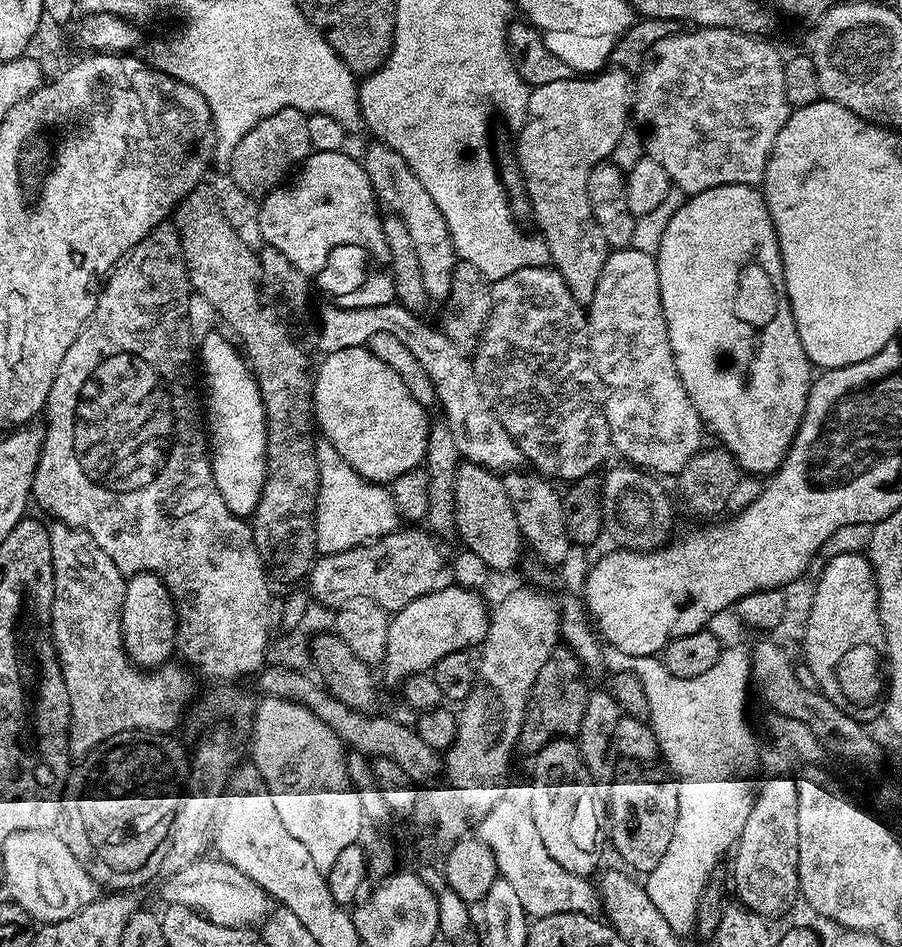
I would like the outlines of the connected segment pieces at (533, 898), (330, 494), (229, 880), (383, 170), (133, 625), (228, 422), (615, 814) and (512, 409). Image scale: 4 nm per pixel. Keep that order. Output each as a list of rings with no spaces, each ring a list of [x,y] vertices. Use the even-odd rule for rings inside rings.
[[[501,798],[480,817],[475,827],[475,835],[483,844],[490,846],[494,854],[499,879],[510,882],[510,887],[517,892],[529,917],[539,918],[550,914],[596,916],[601,911],[597,887],[589,879],[558,866],[558,862],[550,858],[538,835],[538,826],[534,826],[531,811],[524,809],[523,812],[508,798]]]
[[[317,439],[316,457],[320,471],[320,492],[316,496],[317,553],[345,552],[389,536],[401,527],[400,511],[394,506],[391,491],[385,485],[374,484],[359,476],[329,440]]]
[[[201,858],[159,885],[165,905],[177,904],[200,912],[210,922],[231,928],[251,928],[263,925],[270,911],[270,897],[242,870],[219,858]]]
[[[372,142],[368,153],[362,156],[362,163],[377,201],[385,209],[388,207],[387,211],[391,215],[406,222],[406,231],[414,242],[414,250],[418,250],[418,266],[422,266],[422,278],[429,297],[433,301],[443,301],[452,289],[452,272],[456,269],[458,257],[442,212],[438,210],[438,206],[434,206],[434,200],[430,198],[422,182],[418,182],[418,176],[414,174],[414,170],[410,170],[406,158],[402,158],[402,154],[398,154],[390,146]]]
[[[153,572],[127,577],[122,602],[124,651],[137,668],[151,670],[167,664],[176,652],[176,608],[166,586]]]
[[[208,332],[204,341],[198,344],[198,364],[204,367],[202,380],[208,383],[208,400],[206,396],[206,436],[210,441],[212,473],[218,486],[218,494],[222,494],[222,502],[230,506],[236,516],[251,517],[258,506],[258,498],[264,485],[264,455],[266,454],[266,418],[260,391],[256,385],[248,361],[241,349],[227,335],[220,332]]]
[[[624,776],[607,785],[606,824],[612,827],[612,848],[629,864],[627,867],[633,873],[652,872],[654,866],[662,862],[662,854],[666,854],[666,846],[670,846],[670,838],[674,838],[674,826],[678,822],[678,783],[675,779],[667,779]]]
[[[551,266],[514,270],[514,274],[506,274],[506,278],[495,281],[491,285],[491,289],[492,309],[488,315],[488,324],[484,327],[484,332],[480,336],[480,344],[471,357],[474,374],[478,378],[478,386],[482,390],[484,401],[492,409],[493,414],[498,418],[498,422],[502,422],[502,426],[506,426],[506,430],[512,435],[512,440],[518,446],[521,457],[527,463],[529,460],[533,464],[531,467],[539,475],[551,478],[553,481],[564,480],[563,482],[580,480],[584,476],[593,475],[597,471],[596,467],[607,458],[608,452],[610,453],[612,435],[610,434],[610,426],[606,422],[606,414],[604,413],[603,403],[606,395],[604,383],[598,374],[596,363],[592,360],[592,352],[588,349],[588,318],[585,309],[570,294],[562,274],[558,274],[555,268]]]

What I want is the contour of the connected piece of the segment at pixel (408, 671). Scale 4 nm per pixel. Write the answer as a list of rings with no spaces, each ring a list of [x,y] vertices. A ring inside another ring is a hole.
[[[449,584],[450,586],[443,588],[443,586],[432,589],[432,591],[427,592],[422,598],[416,598],[413,602],[408,603],[406,606],[402,607],[397,611],[391,619],[388,621],[388,637],[386,638],[386,654],[382,661],[382,669],[384,668],[384,676],[388,680],[397,680],[397,682],[403,682],[410,676],[419,676],[421,674],[427,673],[429,670],[437,664],[442,658],[446,658],[446,654],[451,652],[463,652],[465,650],[471,649],[471,644],[479,645],[486,638],[488,633],[488,622],[490,619],[490,614],[488,611],[488,606],[486,608],[483,600],[479,597],[480,594],[471,588],[464,588],[457,584]]]

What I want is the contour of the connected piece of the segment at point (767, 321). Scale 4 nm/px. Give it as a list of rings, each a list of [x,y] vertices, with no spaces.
[[[731,184],[730,186],[714,186],[705,192],[689,195],[681,208],[674,214],[674,218],[670,218],[670,224],[666,226],[666,234],[662,234],[662,246],[656,252],[655,257],[656,265],[658,266],[658,282],[660,283],[660,289],[662,290],[662,310],[664,311],[666,326],[668,327],[668,333],[670,334],[670,346],[672,347],[672,353],[676,359],[676,369],[682,378],[682,386],[686,386],[686,394],[690,398],[690,402],[694,402],[694,410],[698,410],[701,425],[703,425],[707,431],[709,428],[709,430],[720,439],[717,441],[719,441],[722,447],[735,458],[736,466],[740,469],[741,473],[751,474],[757,478],[767,477],[779,468],[781,462],[784,460],[785,454],[788,453],[788,448],[792,444],[792,439],[796,436],[796,432],[800,428],[800,423],[802,422],[804,411],[806,410],[806,402],[808,401],[808,391],[812,389],[814,365],[812,361],[808,359],[806,350],[798,338],[798,330],[796,329],[796,323],[794,322],[792,307],[788,301],[788,295],[784,292],[784,267],[780,261],[780,247],[778,246],[778,238],[776,237],[776,231],[772,225],[772,219],[768,213],[768,207],[764,201],[763,191],[761,191],[759,187],[750,184]]]

